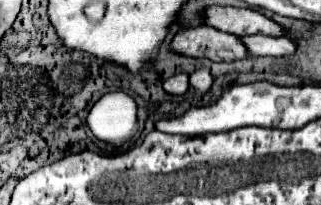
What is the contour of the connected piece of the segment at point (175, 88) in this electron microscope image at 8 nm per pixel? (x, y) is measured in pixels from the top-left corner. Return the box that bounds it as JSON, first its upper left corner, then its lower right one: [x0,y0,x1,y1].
[163,74,189,96]

